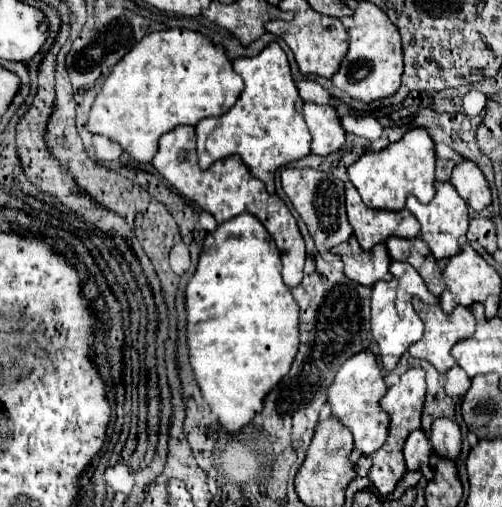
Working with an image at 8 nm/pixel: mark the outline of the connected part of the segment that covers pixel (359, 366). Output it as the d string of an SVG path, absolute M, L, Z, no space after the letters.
M363 350L355 356L351 356L339 368L339 372L331 384L331 390L329 390L327 400L331 404L331 412L351 430L351 434L355 438L355 448L361 450L365 456L377 452L381 448L381 444L387 440L391 418L379 404L379 400L385 396L385 392L387 392L387 386L383 380L383 372L377 364L377 356L369 350Z

